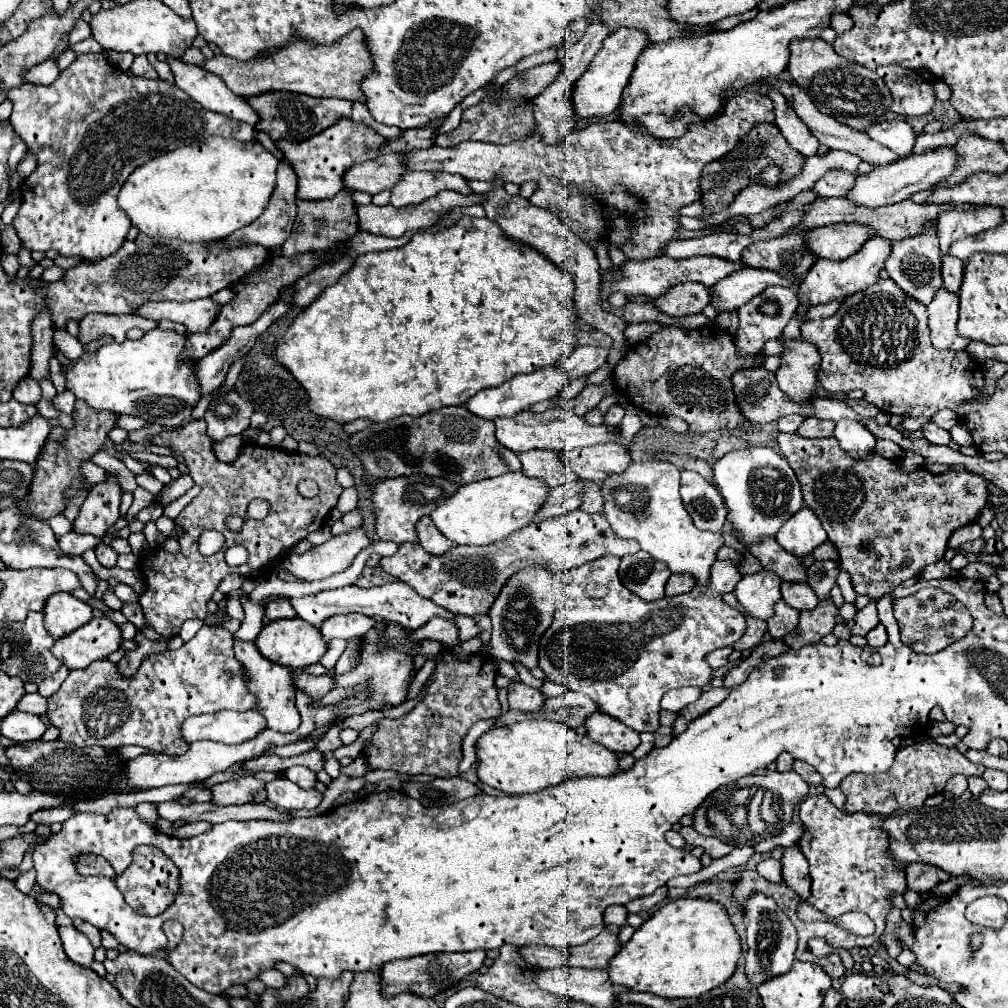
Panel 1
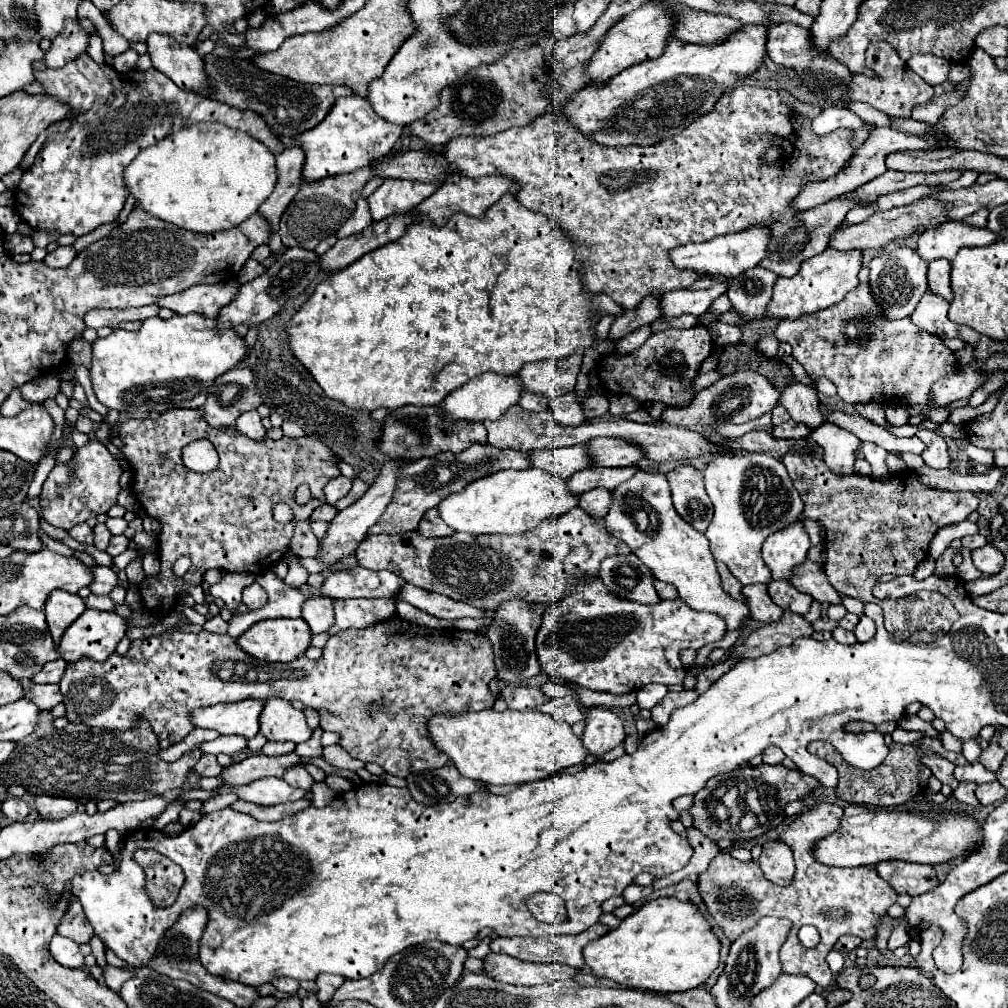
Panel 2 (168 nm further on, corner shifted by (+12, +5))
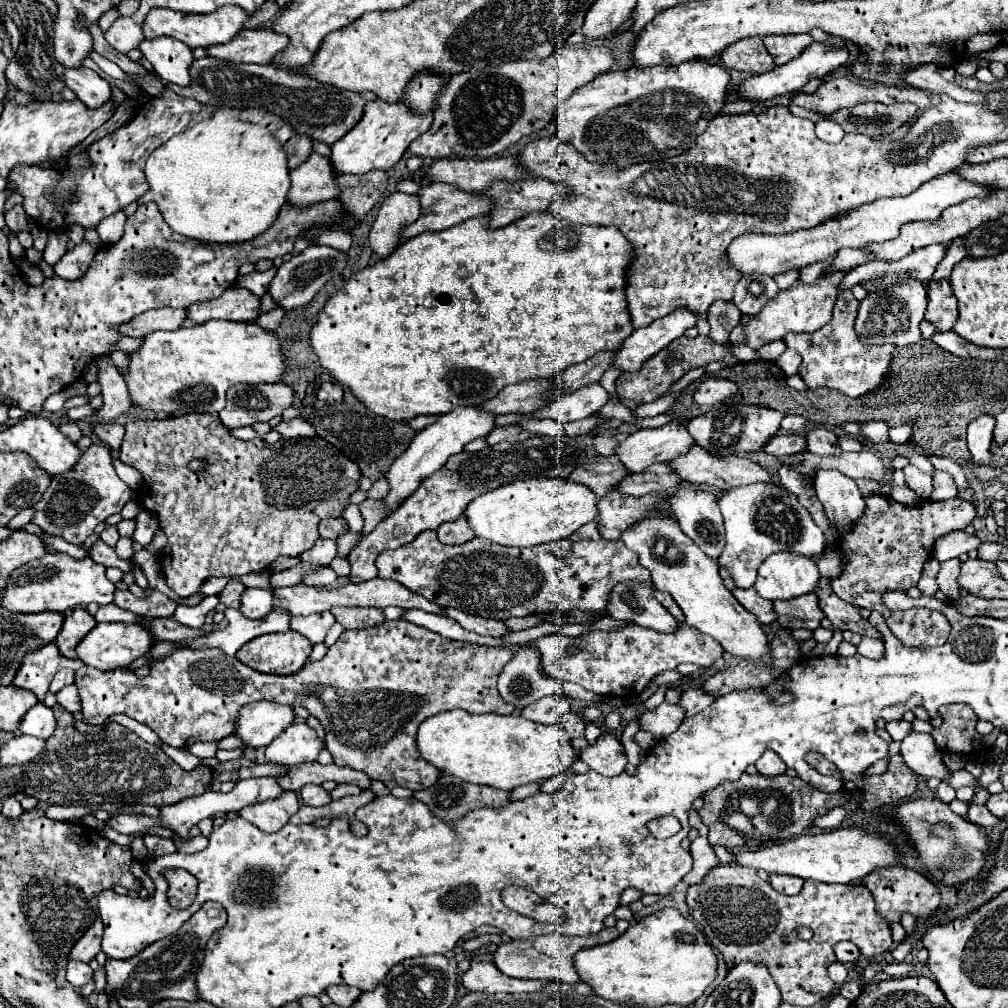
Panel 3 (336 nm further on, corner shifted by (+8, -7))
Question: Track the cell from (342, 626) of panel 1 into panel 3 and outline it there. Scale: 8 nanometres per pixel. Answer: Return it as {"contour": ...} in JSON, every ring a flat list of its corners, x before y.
{"contour":[[331,611,307,615,307,617,291,617,289,627,303,637,307,637,311,643,321,643,329,631,329,627,335,623,335,617]]}

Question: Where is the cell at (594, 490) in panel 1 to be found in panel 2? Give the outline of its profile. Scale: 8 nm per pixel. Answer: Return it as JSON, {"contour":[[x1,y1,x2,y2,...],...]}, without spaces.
{"contour":[[593,489,579,497,579,507,591,517,605,517,605,511,609,511,609,503,611,493,607,489]]}

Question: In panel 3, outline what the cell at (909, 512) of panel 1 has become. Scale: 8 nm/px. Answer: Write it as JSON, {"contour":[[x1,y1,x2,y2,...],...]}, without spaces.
{"contour":[[869,495,865,497,865,503,865,515,841,537,845,569,831,581,831,585,833,591,847,603,883,613,881,595,885,591,907,591,915,587,921,577,923,563,933,555,935,539,949,531,965,529,975,517,975,507,959,497,945,503,923,501,915,507,907,507,885,495]]}

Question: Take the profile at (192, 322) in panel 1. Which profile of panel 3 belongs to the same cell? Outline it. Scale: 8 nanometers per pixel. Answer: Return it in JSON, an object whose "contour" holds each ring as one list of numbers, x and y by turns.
{"contour":[[229,287,219,299,211,303,195,303,187,309,187,317,195,323,211,319,227,321,253,321,261,315,261,299,243,287]]}

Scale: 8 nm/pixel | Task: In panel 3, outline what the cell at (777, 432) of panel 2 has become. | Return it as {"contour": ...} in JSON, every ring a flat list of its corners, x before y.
{"contour":[[779,433,775,437,771,437,771,441,763,447,763,451,767,455,779,457,779,455,797,455,805,451,805,437,803,435,785,435]]}

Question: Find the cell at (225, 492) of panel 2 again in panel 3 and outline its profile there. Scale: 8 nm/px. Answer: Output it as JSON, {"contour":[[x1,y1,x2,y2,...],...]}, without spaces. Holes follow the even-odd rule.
{"contour":[[189,413,189,415,169,417,169,419,135,419,135,421,129,421,125,425,125,429,127,429,127,433,125,433,125,439,123,439,123,445,121,445,119,459,123,463,139,469,141,475,143,475,143,485,139,489,137,499,139,499,141,507,145,507,147,511,153,511,159,517,159,525,161,525,163,533,169,539,165,549,159,553,159,563,161,563,166,584,184,598,197,594,205,579,209,579,213,575,215,577,231,577,231,575,239,577,239,575,245,575,245,573,267,569,279,555,297,557,297,555,309,551,315,545,315,541,319,539,319,531,317,531,319,523,323,519,329,519,329,517,341,517,341,513,349,505,351,495,359,489,361,471,359,471,357,463,353,463,347,455,341,455,333,445,329,445,321,437,295,437,295,439,281,437,275,443,267,443,267,441,263,441,259,437,251,439,251,441,241,441,241,439,231,435,231,431,221,423,217,413],[197,455,213,455,213,463,207,463,207,467,203,471,195,473,195,471,189,469,189,463]]}

